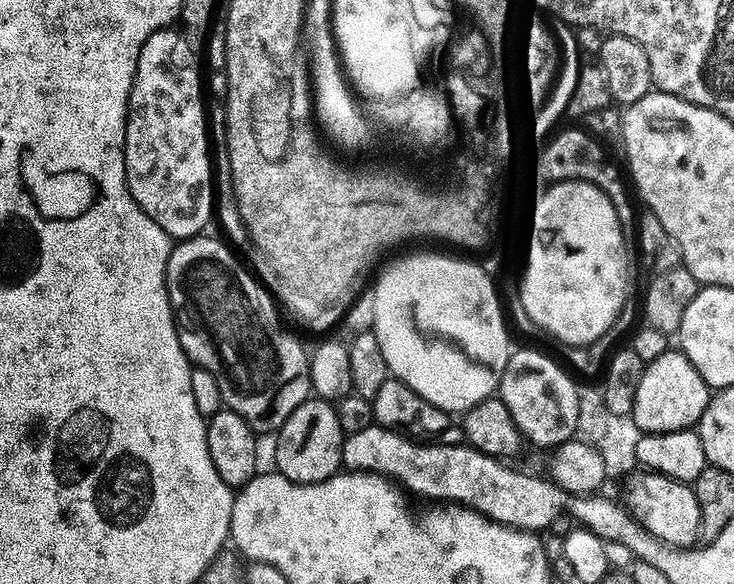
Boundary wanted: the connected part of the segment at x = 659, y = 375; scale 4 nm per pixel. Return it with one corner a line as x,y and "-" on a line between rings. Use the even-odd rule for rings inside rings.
667,350
645,363
638,394
634,394
631,418
641,433
682,432
699,425
710,399
710,389
702,374
679,350

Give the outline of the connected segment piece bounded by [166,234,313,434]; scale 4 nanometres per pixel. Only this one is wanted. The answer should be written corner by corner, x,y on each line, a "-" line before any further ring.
208,235
179,241
173,247
166,266
166,286
172,312
176,315
178,342
182,342
182,350
195,367
206,369
217,379
225,409
240,414
256,434
275,434
286,418
290,418
290,414
294,414
294,410
313,395
309,353
306,348
304,352
294,333
284,329
280,321
282,312
272,293
240,260
241,265
236,261
237,253
223,239
215,240

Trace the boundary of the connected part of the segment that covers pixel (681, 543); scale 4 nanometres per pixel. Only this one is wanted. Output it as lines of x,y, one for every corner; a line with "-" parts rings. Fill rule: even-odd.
636,470
627,477
628,500
626,507
632,517
654,538
662,538
671,548
690,549
700,540
700,511
696,489
657,472

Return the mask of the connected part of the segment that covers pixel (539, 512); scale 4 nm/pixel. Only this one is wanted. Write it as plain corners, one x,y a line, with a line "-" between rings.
373,423
366,430
349,432
345,435
342,446
342,465
354,472
373,472
395,482
401,489
413,492
416,496
425,496
430,502
451,502
456,506
472,508
488,516
494,522
504,524
508,528
519,528
521,532
539,533
540,528
548,528
564,510
569,507
569,493
564,492
550,478
544,480
540,476
531,476
528,472
519,472
511,468
511,463
495,456
482,454
477,448
462,444
430,444
417,442
407,436
391,432
389,428
381,428

